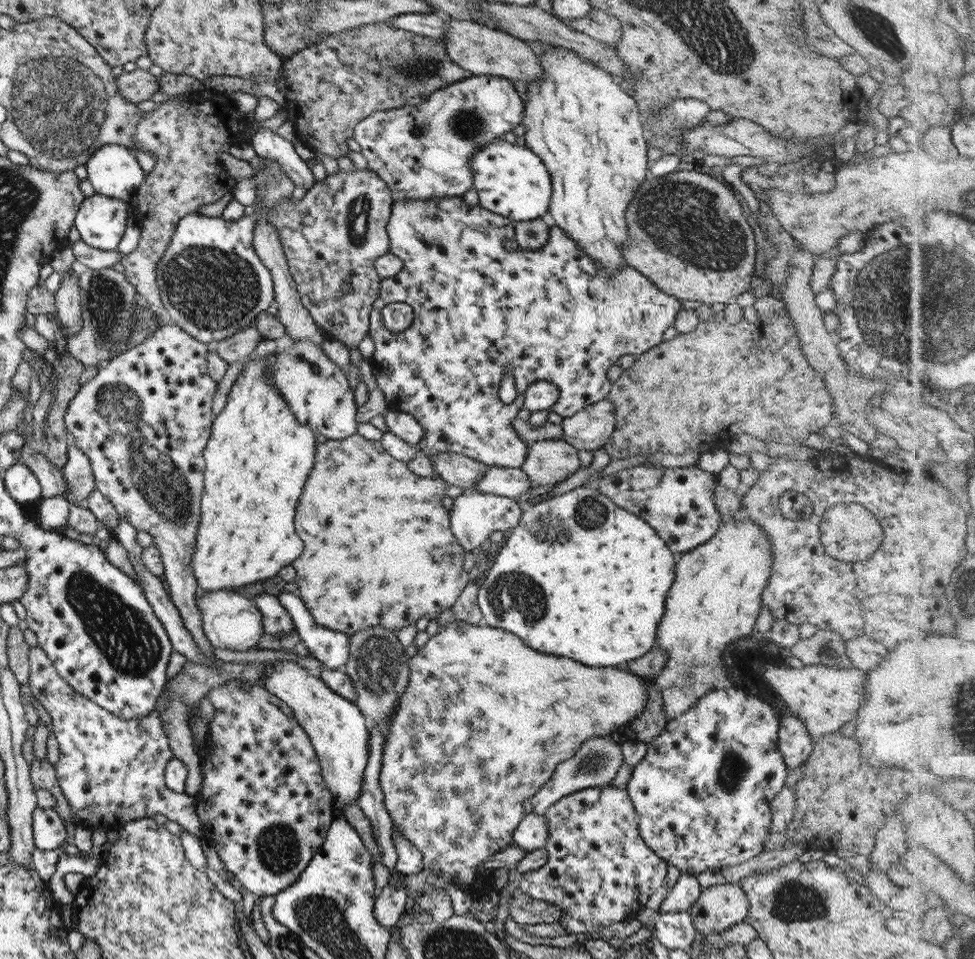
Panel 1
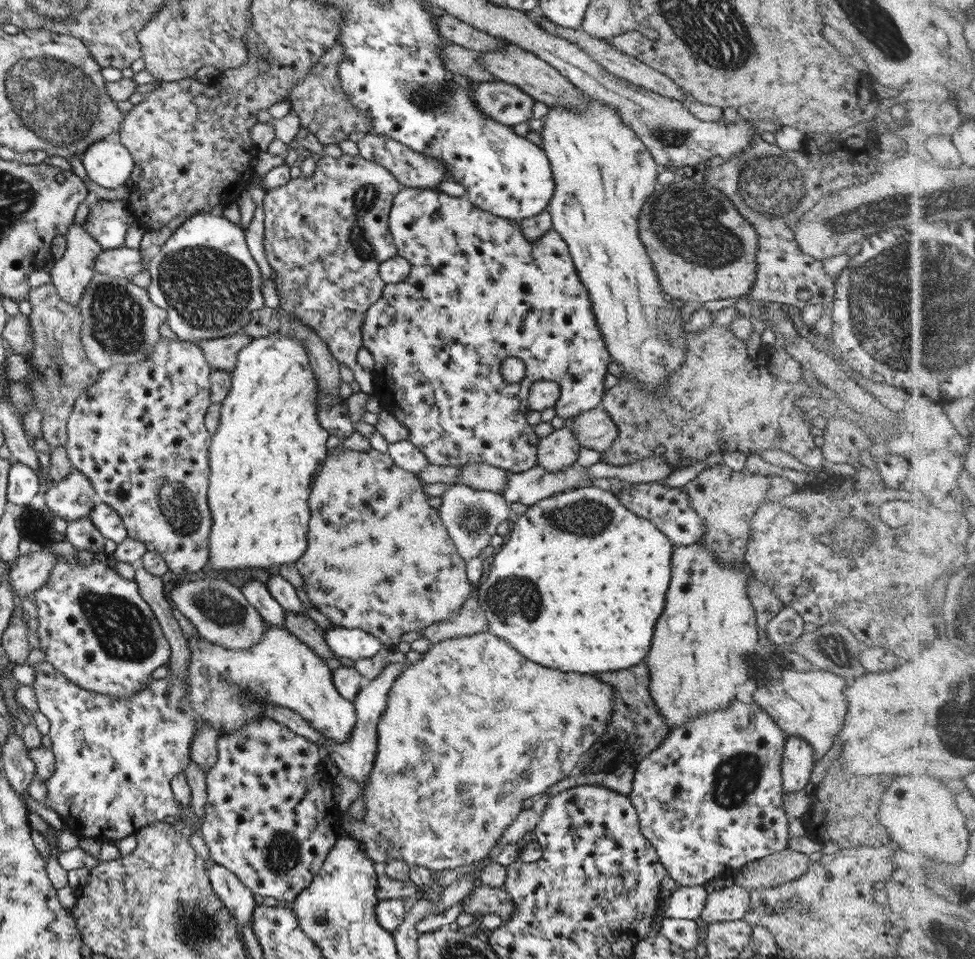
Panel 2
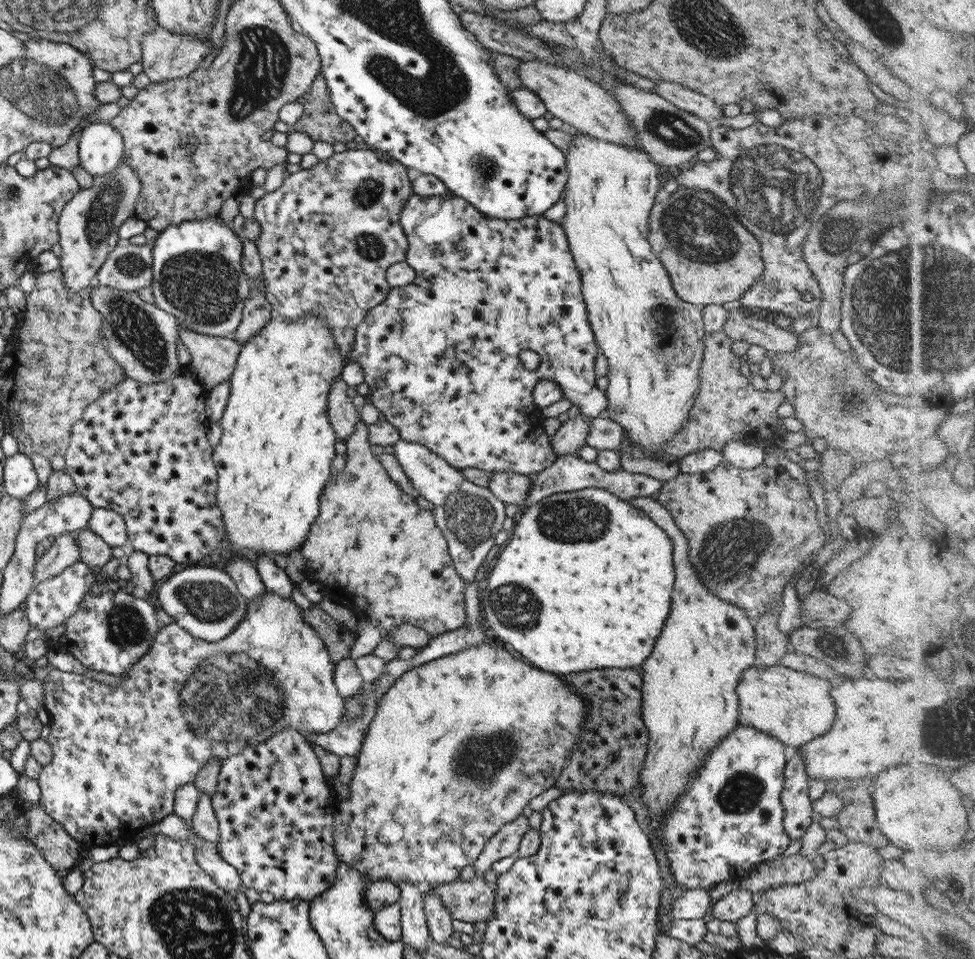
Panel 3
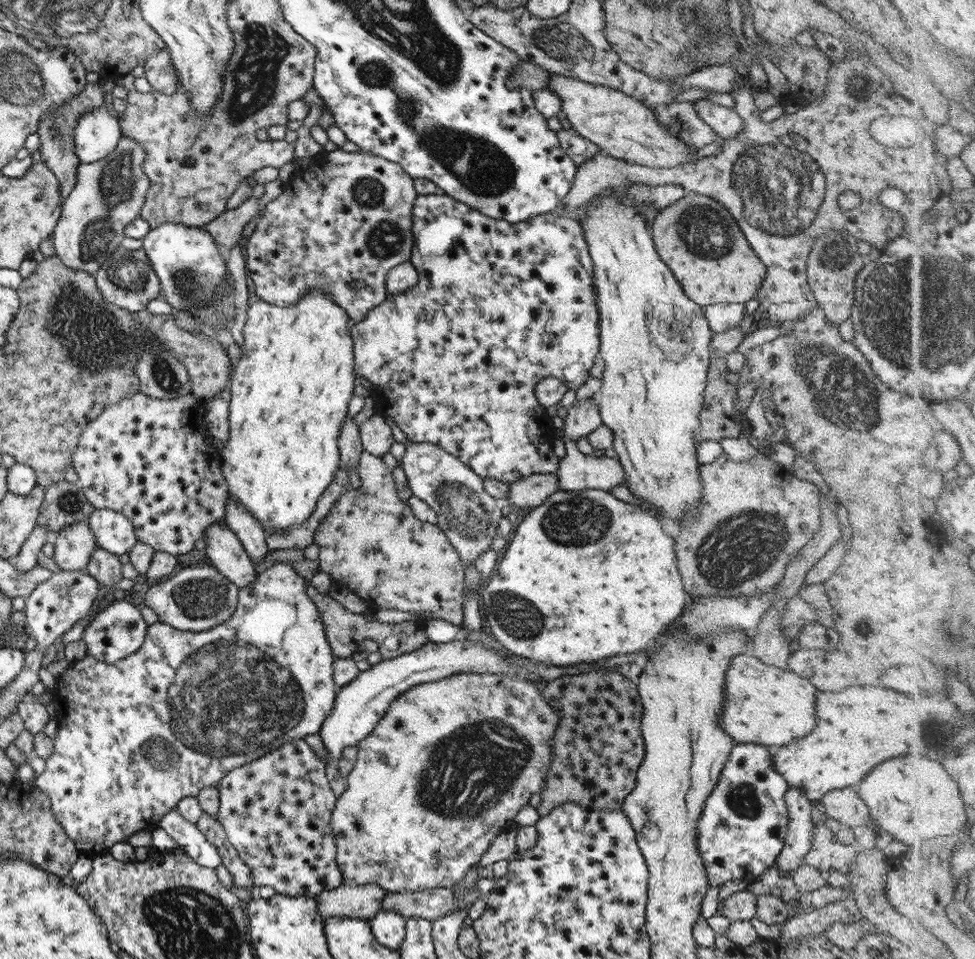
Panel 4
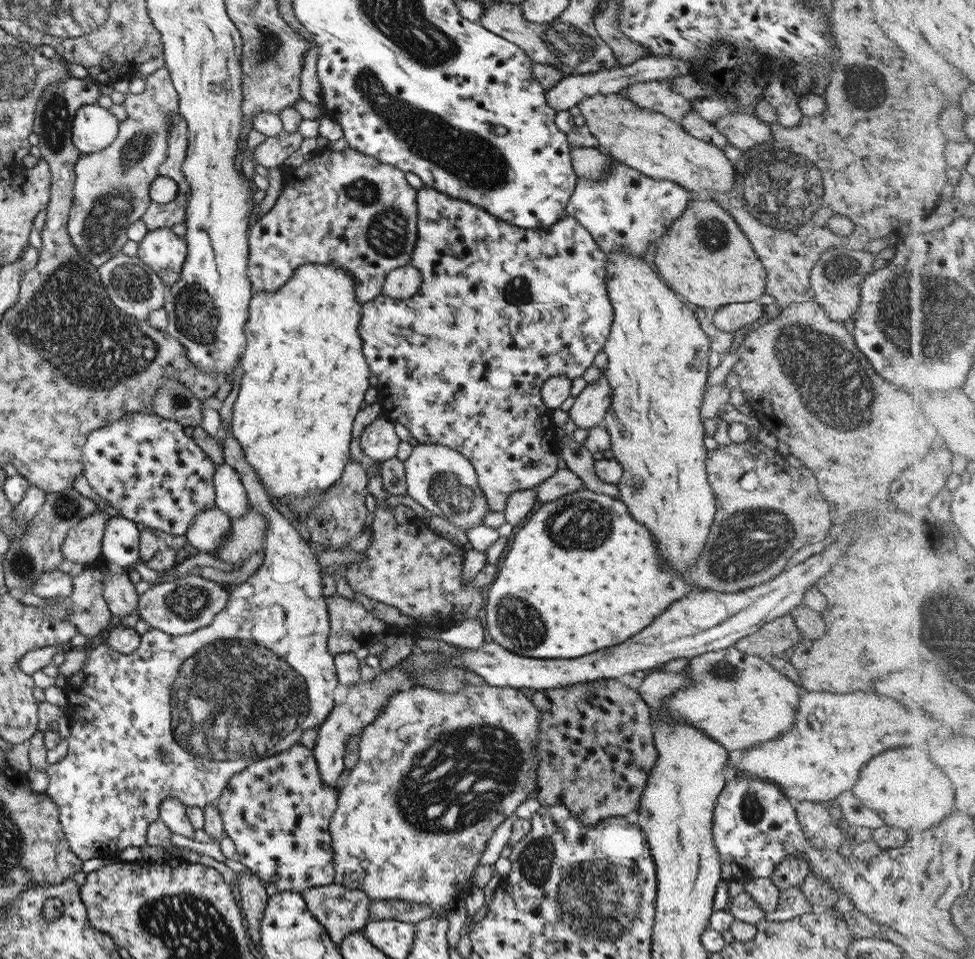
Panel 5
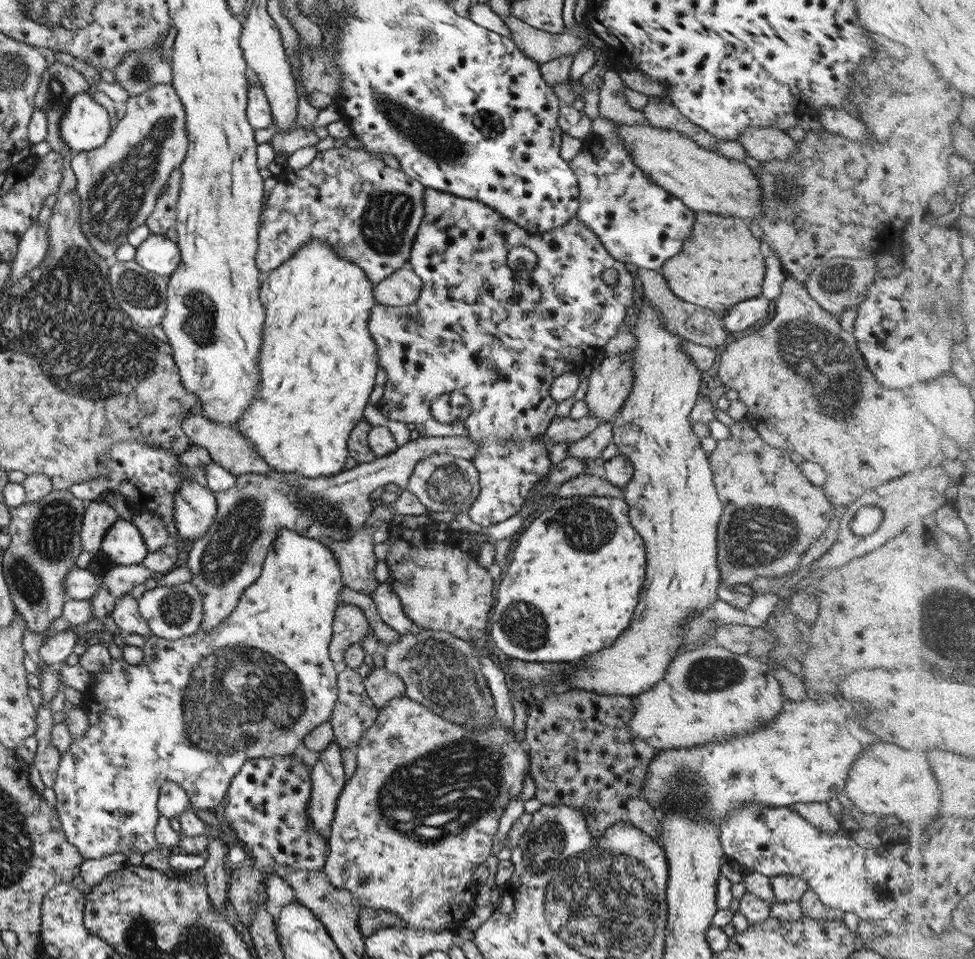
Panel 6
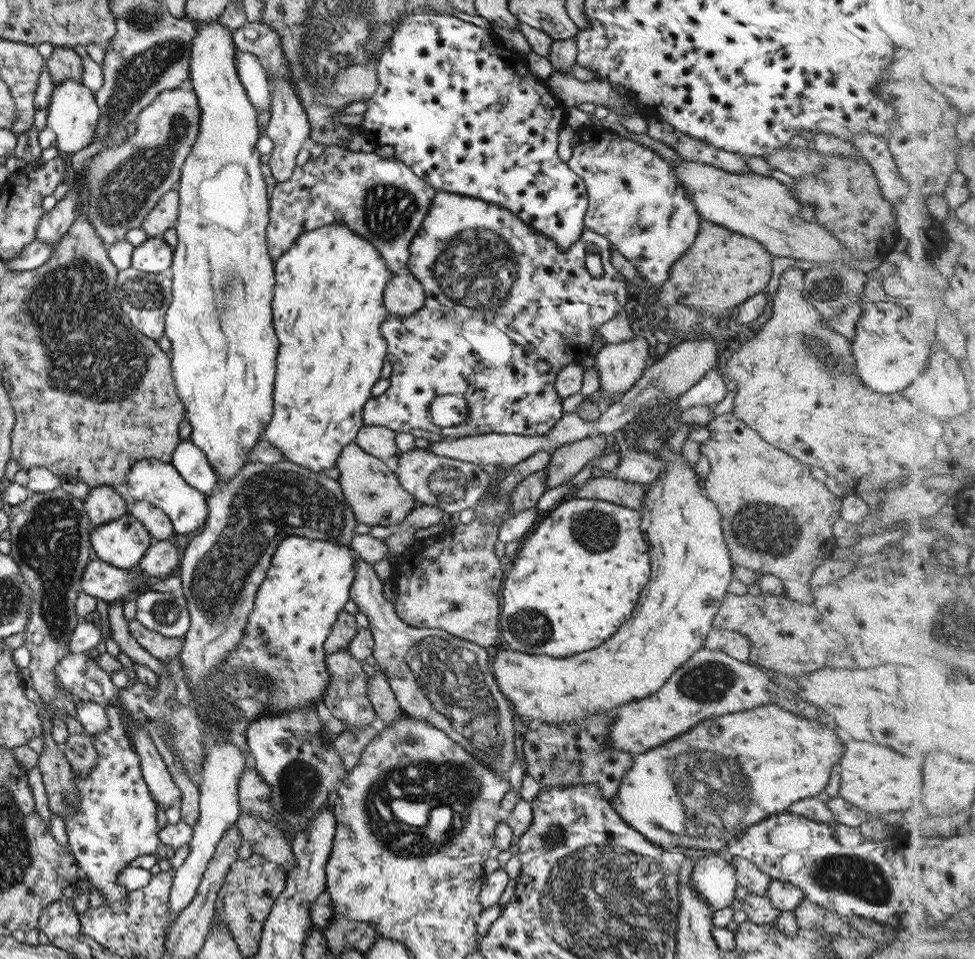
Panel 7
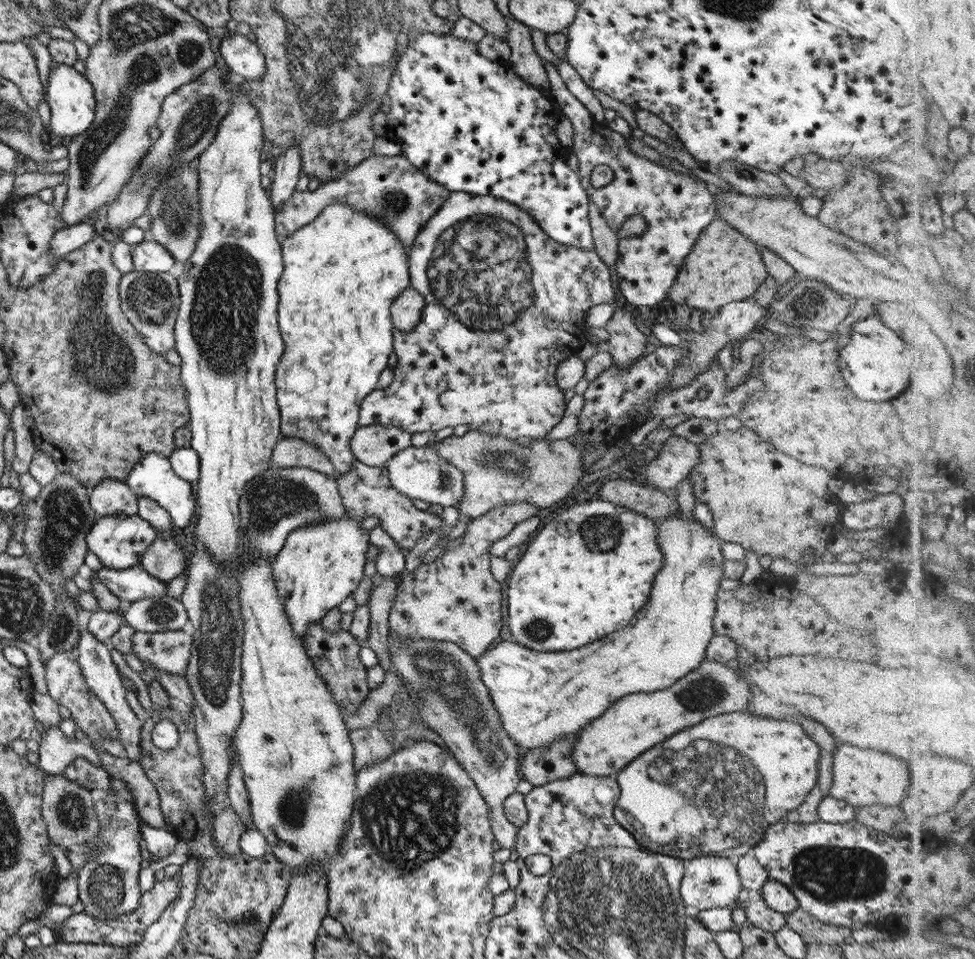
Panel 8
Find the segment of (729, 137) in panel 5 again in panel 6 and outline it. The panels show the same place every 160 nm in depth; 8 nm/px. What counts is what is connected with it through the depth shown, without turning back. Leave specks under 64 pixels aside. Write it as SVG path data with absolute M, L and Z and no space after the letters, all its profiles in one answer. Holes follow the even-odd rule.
M752 126L739 132L737 142L743 145L748 156L755 160L785 160L796 151L795 143L785 131L775 127Z

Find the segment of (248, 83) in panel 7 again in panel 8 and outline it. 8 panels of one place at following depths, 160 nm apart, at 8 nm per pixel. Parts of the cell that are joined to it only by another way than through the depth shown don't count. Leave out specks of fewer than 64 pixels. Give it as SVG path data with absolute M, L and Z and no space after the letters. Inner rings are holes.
M227 33L218 42L218 51L228 70L242 81L257 81L265 70L264 56L254 40L245 36Z

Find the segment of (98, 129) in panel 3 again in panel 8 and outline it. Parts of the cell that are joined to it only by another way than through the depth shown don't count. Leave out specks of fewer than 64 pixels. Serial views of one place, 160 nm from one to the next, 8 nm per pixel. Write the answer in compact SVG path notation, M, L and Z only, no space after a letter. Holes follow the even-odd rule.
M64 64L52 65L47 77L44 100L50 110L47 132L55 134L61 139L67 136L69 140L73 136L81 134L93 120L95 101L92 86L72 66Z

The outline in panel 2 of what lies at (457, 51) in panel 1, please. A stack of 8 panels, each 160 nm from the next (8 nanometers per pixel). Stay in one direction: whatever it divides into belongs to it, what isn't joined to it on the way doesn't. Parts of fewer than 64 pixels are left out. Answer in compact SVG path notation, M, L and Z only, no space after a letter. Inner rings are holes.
M504 41L504 44L496 50L479 52L480 56L476 61L488 70L495 79L519 87L525 94L528 94L534 101L543 102L546 106L564 106L582 110L586 106L586 98L576 86L573 86L558 70L537 58L533 53L523 50L521 47Z

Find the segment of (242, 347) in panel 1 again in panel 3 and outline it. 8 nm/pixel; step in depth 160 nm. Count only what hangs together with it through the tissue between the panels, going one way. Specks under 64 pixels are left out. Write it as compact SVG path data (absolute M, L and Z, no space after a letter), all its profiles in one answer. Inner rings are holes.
M181 325L177 327L177 335L177 340L189 353L185 364L193 371L199 385L208 390L229 381L241 345L233 339L197 334Z

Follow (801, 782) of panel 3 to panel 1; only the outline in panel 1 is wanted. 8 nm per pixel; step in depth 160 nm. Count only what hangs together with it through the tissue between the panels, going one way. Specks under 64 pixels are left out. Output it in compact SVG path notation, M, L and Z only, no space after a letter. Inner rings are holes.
M781 716L777 736L779 736L777 750L781 753L787 770L795 771L800 768L807 760L814 745L802 720L793 718L793 716Z

